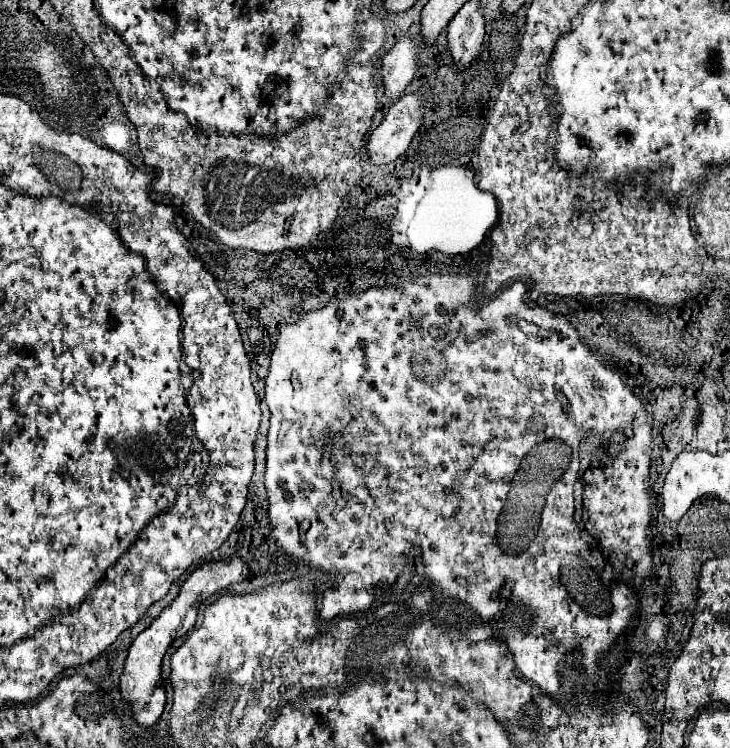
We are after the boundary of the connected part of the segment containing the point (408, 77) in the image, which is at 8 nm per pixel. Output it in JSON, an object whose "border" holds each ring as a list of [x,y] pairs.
{"border":[[[405,36],[381,56],[381,82],[389,100],[397,100],[413,80],[417,72],[417,54],[419,42]]]}

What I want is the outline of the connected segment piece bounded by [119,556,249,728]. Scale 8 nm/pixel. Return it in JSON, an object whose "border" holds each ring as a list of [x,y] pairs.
{"border":[[[233,556],[229,560],[221,560],[221,562],[205,562],[201,564],[189,578],[187,582],[181,586],[179,596],[173,600],[171,606],[167,606],[161,616],[157,620],[151,622],[151,626],[147,630],[143,630],[131,644],[129,654],[125,658],[125,666],[119,678],[119,690],[121,690],[121,698],[133,708],[133,718],[139,726],[143,728],[151,728],[163,714],[163,706],[165,706],[165,690],[161,684],[161,660],[169,648],[169,644],[181,636],[183,632],[189,632],[195,626],[197,620],[197,612],[203,600],[207,600],[209,596],[213,596],[219,590],[229,588],[231,584],[243,582],[249,576],[249,566],[245,560]]]}

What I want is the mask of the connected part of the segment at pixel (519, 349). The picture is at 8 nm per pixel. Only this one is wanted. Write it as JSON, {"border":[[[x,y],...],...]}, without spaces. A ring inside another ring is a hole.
{"border":[[[429,268],[429,272],[425,276],[415,276],[399,286],[369,288],[367,292],[361,292],[361,294],[335,298],[325,308],[307,312],[307,314],[303,314],[303,318],[299,322],[291,324],[291,326],[283,326],[283,332],[279,334],[277,346],[271,354],[271,366],[269,366],[269,376],[267,376],[267,384],[265,384],[265,401],[271,410],[269,434],[267,434],[265,488],[267,488],[267,496],[269,496],[271,532],[277,540],[277,546],[281,550],[285,550],[287,554],[295,556],[297,560],[307,562],[309,566],[313,566],[317,570],[323,568],[327,574],[333,574],[333,576],[337,576],[337,580],[341,580],[341,582],[337,582],[337,588],[325,590],[325,594],[323,594],[323,610],[321,610],[323,620],[331,620],[337,614],[351,614],[351,612],[369,608],[371,600],[373,600],[373,586],[379,580],[395,582],[397,576],[403,572],[407,555],[412,558],[412,550],[421,550],[419,556],[423,556],[423,558],[413,558],[413,562],[423,562],[425,574],[429,574],[433,578],[430,583],[427,582],[427,585],[439,587],[443,593],[448,594],[437,614],[442,622],[446,621],[451,600],[462,601],[464,605],[471,606],[475,612],[479,612],[479,618],[483,618],[483,620],[492,620],[499,612],[506,610],[509,604],[507,600],[513,605],[525,604],[531,610],[535,610],[535,620],[531,622],[531,626],[517,626],[517,624],[505,622],[505,626],[503,626],[505,642],[509,644],[513,658],[517,660],[517,668],[523,672],[523,676],[527,680],[533,680],[545,694],[557,696],[557,692],[561,688],[561,668],[559,666],[563,664],[563,654],[575,652],[577,644],[581,644],[583,646],[581,662],[585,666],[585,676],[587,676],[587,680],[591,680],[595,684],[597,682],[597,658],[601,654],[609,652],[611,644],[627,628],[631,616],[637,610],[637,598],[635,598],[635,590],[631,588],[631,582],[623,582],[607,566],[593,570],[591,550],[589,550],[587,542],[581,538],[583,528],[599,542],[599,550],[611,562],[621,560],[625,566],[633,566],[633,562],[636,562],[634,565],[636,583],[633,583],[635,587],[640,586],[645,578],[655,578],[655,572],[651,570],[653,569],[651,545],[649,550],[649,544],[651,544],[651,538],[649,538],[651,502],[649,502],[649,494],[647,494],[649,462],[651,462],[651,446],[649,446],[651,438],[645,438],[645,429],[651,429],[651,418],[645,414],[646,411],[641,400],[623,384],[619,374],[605,368],[591,354],[591,350],[581,342],[577,330],[565,320],[565,316],[555,316],[555,314],[547,312],[545,308],[529,308],[527,304],[523,304],[525,290],[527,290],[525,284],[515,282],[507,290],[503,290],[501,294],[493,296],[491,300],[479,302],[477,306],[481,306],[481,308],[475,314],[473,278],[469,274],[437,272],[435,268]],[[591,447],[596,447],[595,454],[599,455],[601,462],[612,462],[613,460],[613,464],[603,468],[603,464],[597,464],[597,460],[591,462]],[[606,449],[609,452],[608,456],[602,456]],[[361,450],[363,452],[373,450],[373,454],[367,454],[369,458],[363,464],[362,470],[357,467],[357,454],[363,454]],[[582,464],[589,464],[589,468],[581,476],[581,482],[583,482],[583,528],[573,522],[575,470]],[[505,502],[507,502],[505,526],[501,526],[499,516],[503,512]],[[487,532],[489,532],[489,546],[493,546],[493,550],[463,550],[463,546],[469,540],[473,540],[473,544],[477,544],[477,540],[479,540],[477,536],[487,534]],[[503,589],[506,593],[508,591],[511,597],[503,597]]]}

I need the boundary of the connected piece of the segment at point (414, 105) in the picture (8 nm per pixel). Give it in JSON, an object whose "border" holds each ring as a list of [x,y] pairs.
{"border":[[[403,94],[387,112],[387,116],[383,118],[383,122],[371,132],[369,140],[367,140],[367,154],[369,160],[373,164],[389,164],[393,160],[397,160],[411,144],[413,134],[419,130],[421,126],[421,96],[417,94]]]}

